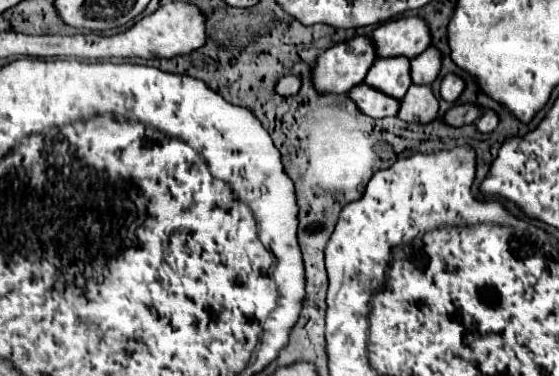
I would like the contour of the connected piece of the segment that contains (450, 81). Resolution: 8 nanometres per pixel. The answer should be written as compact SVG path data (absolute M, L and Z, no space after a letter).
M446 74L440 82L440 96L446 102L456 102L456 98L462 94L464 90L464 82L456 76L456 74Z

